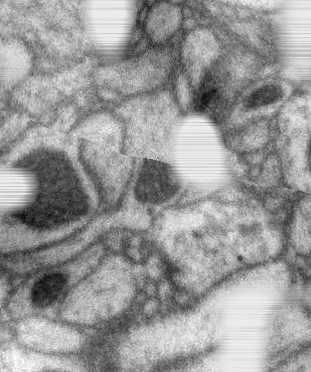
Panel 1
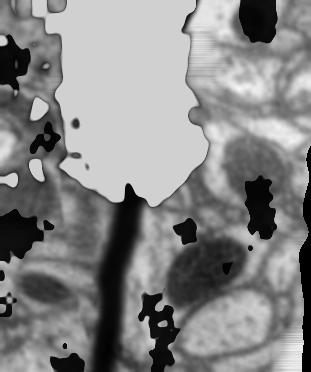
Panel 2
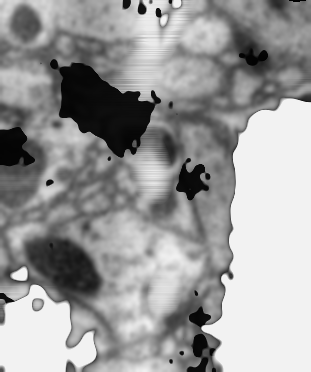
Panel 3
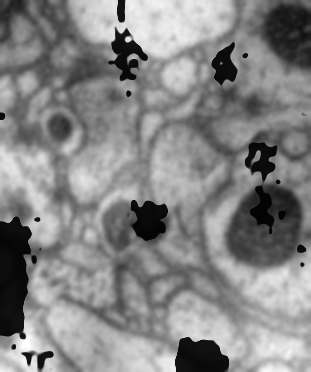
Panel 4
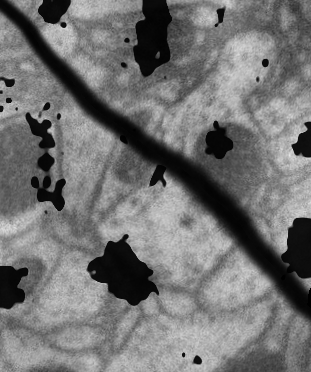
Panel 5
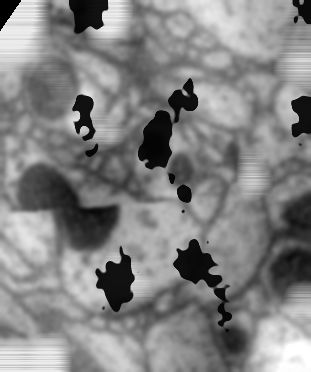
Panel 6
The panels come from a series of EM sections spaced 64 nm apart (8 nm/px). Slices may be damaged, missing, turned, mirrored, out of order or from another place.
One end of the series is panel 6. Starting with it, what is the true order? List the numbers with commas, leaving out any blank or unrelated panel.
6, 2, 3, 5, 1, 4

